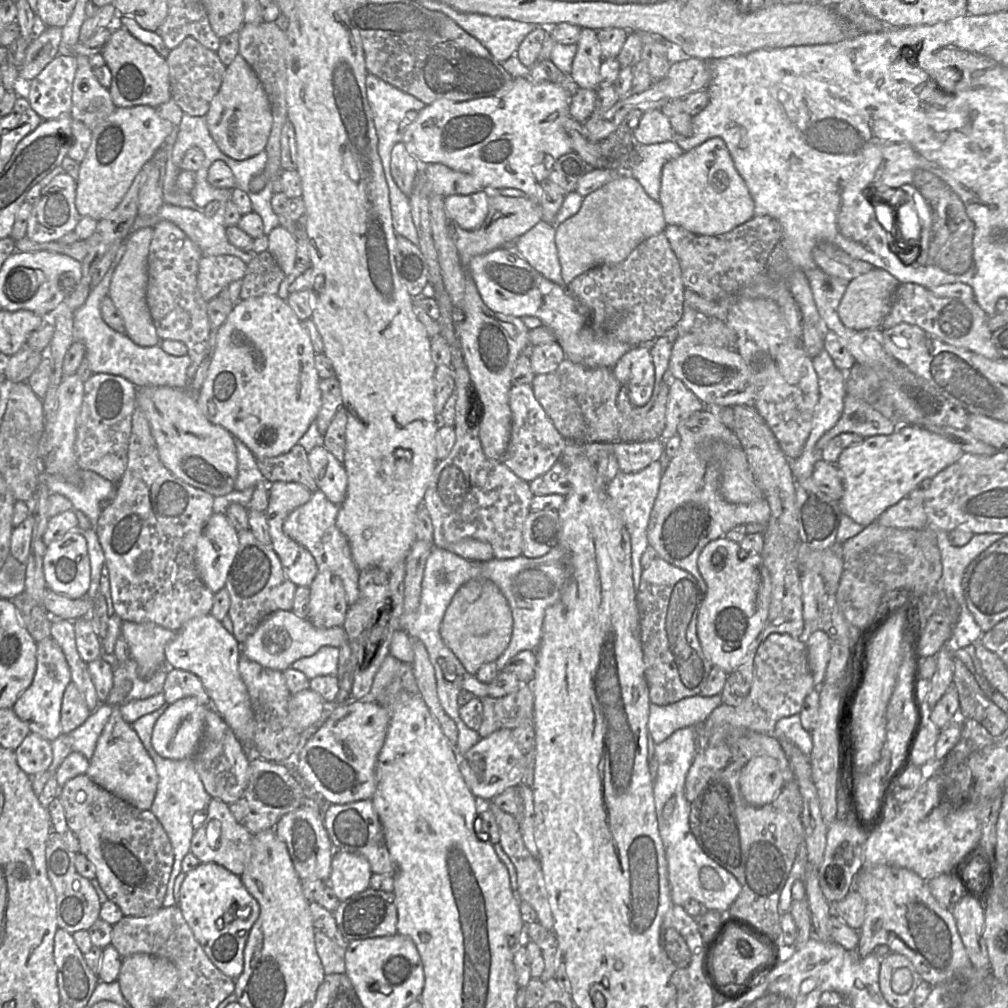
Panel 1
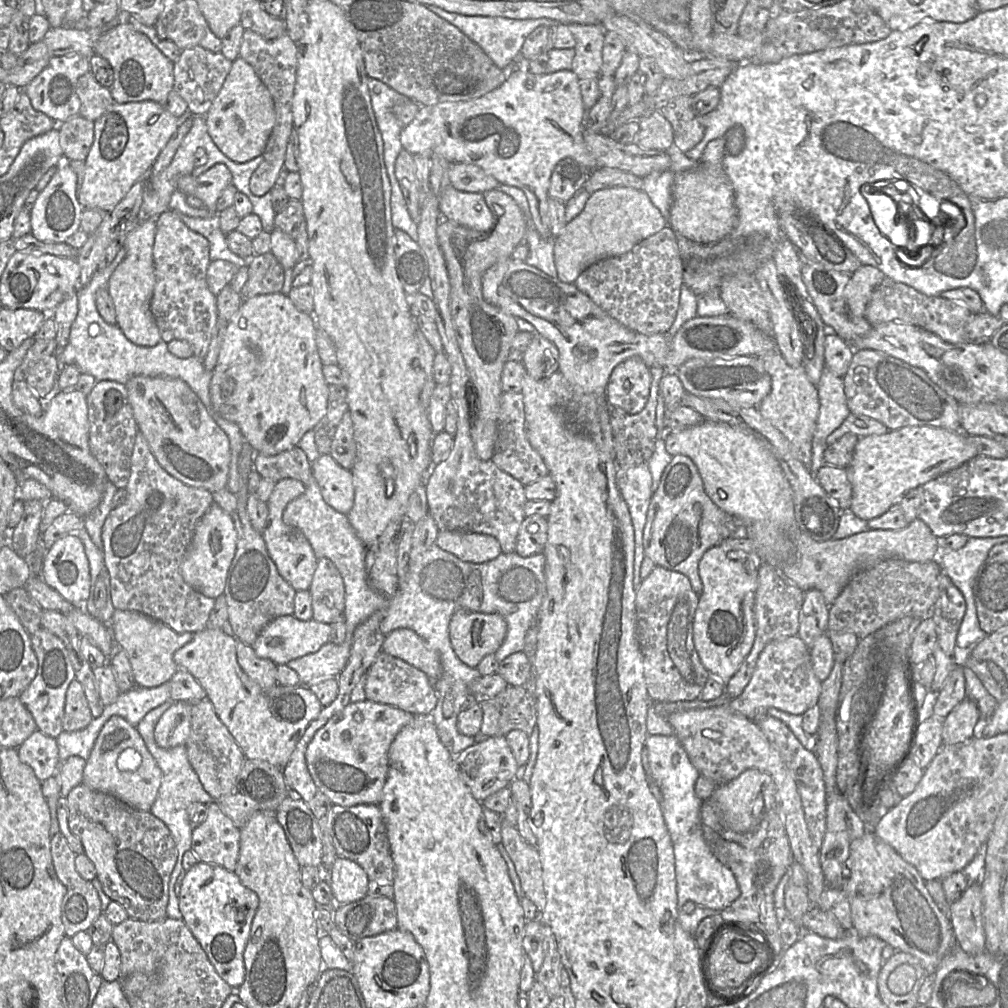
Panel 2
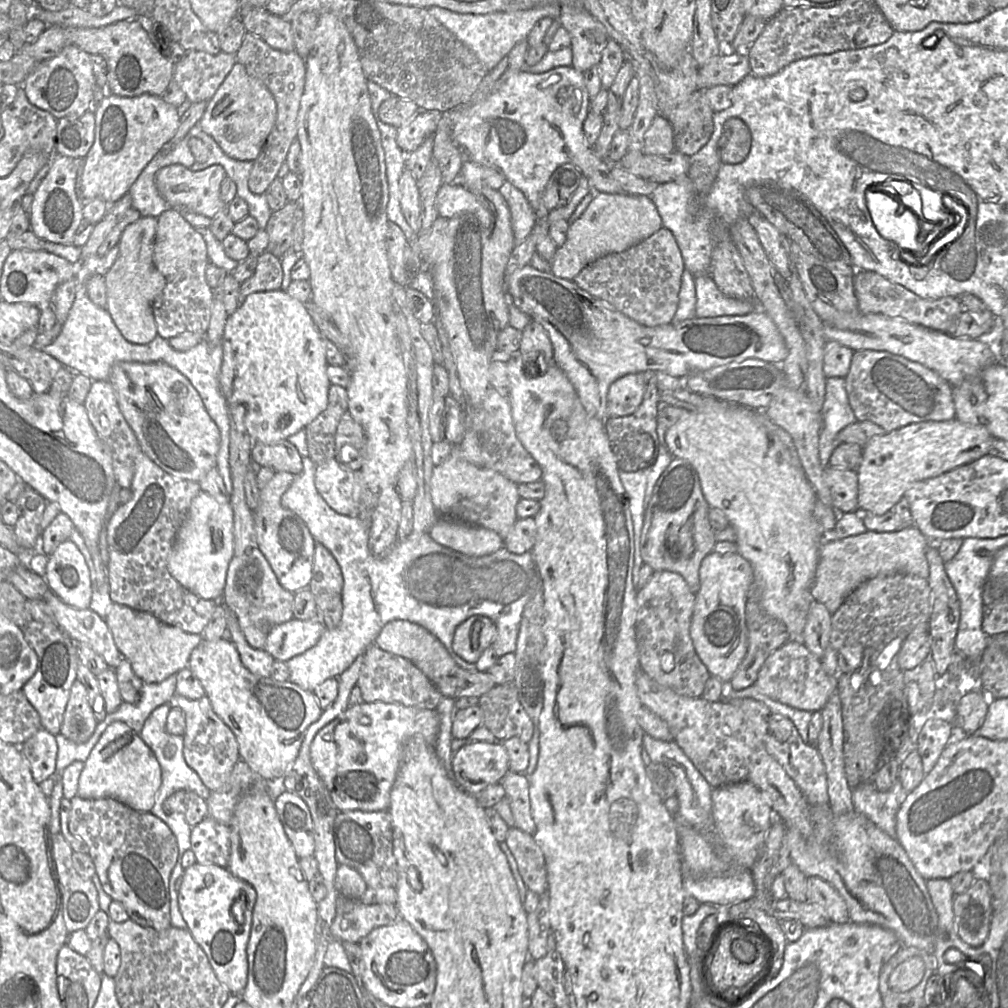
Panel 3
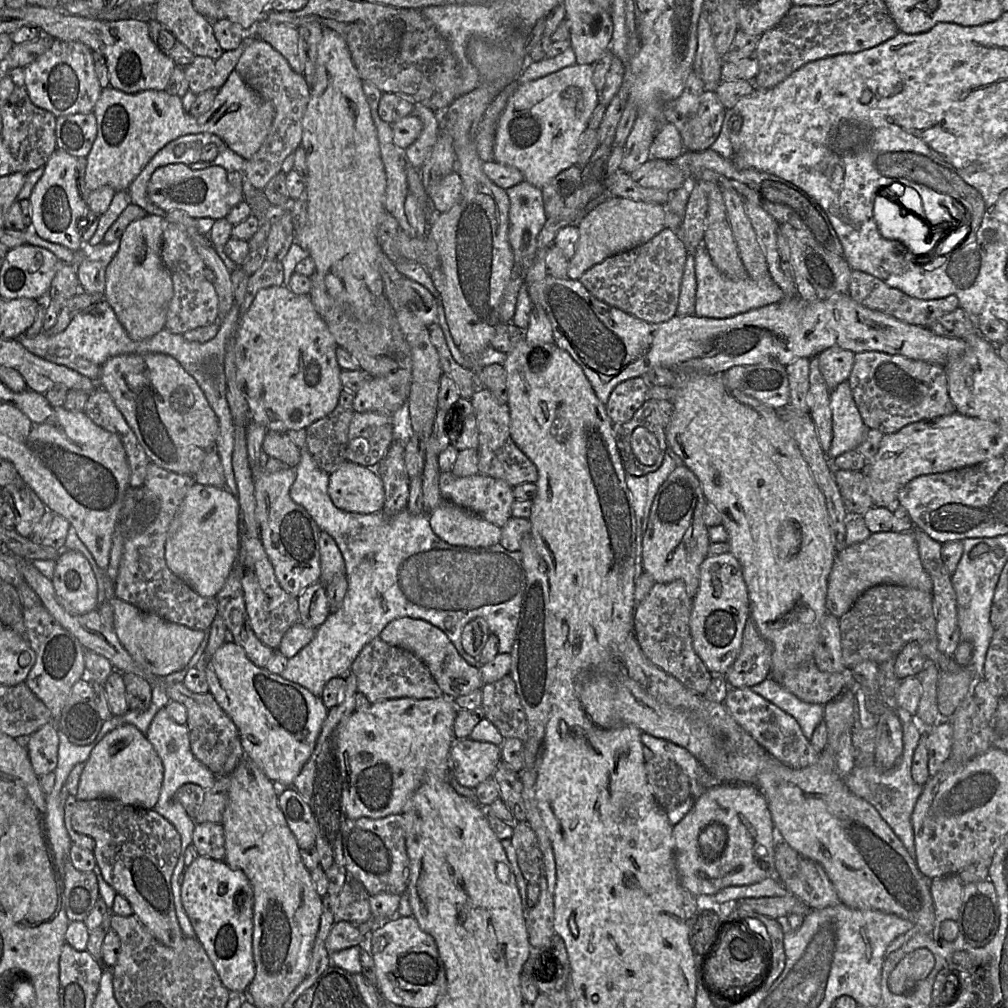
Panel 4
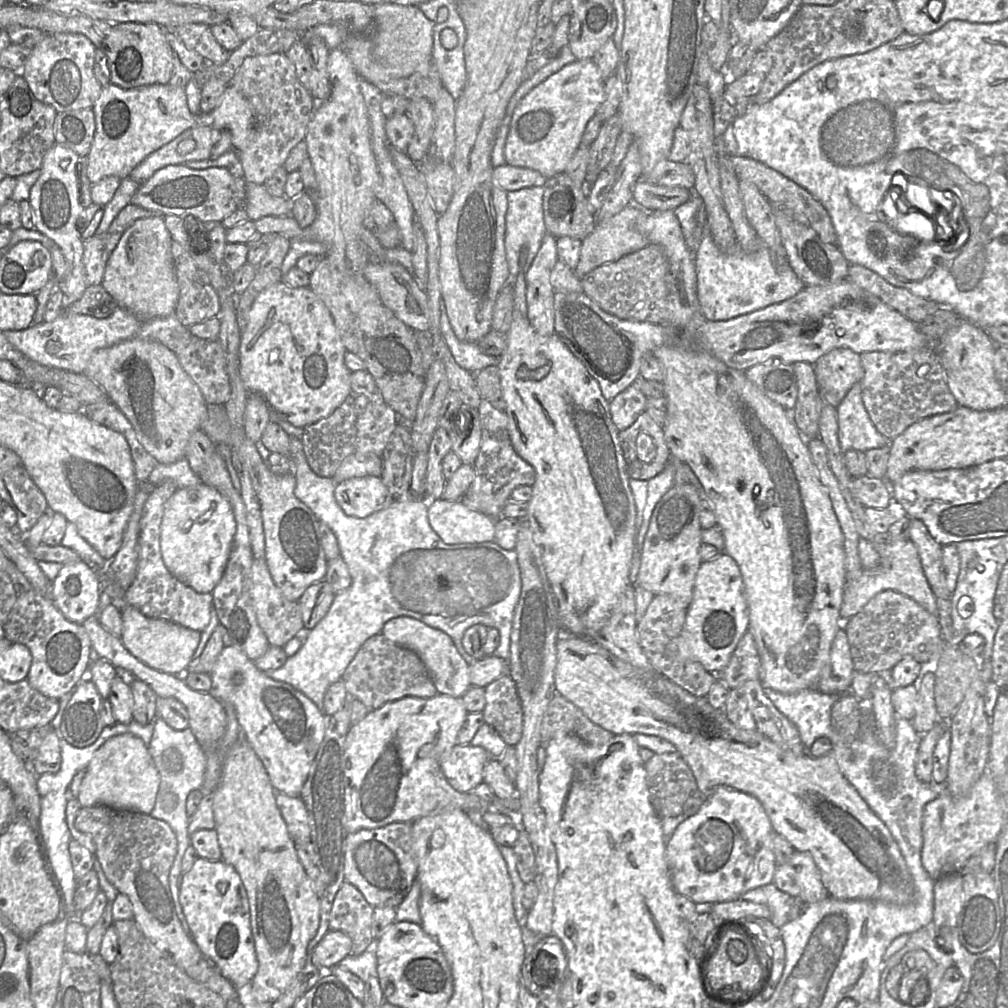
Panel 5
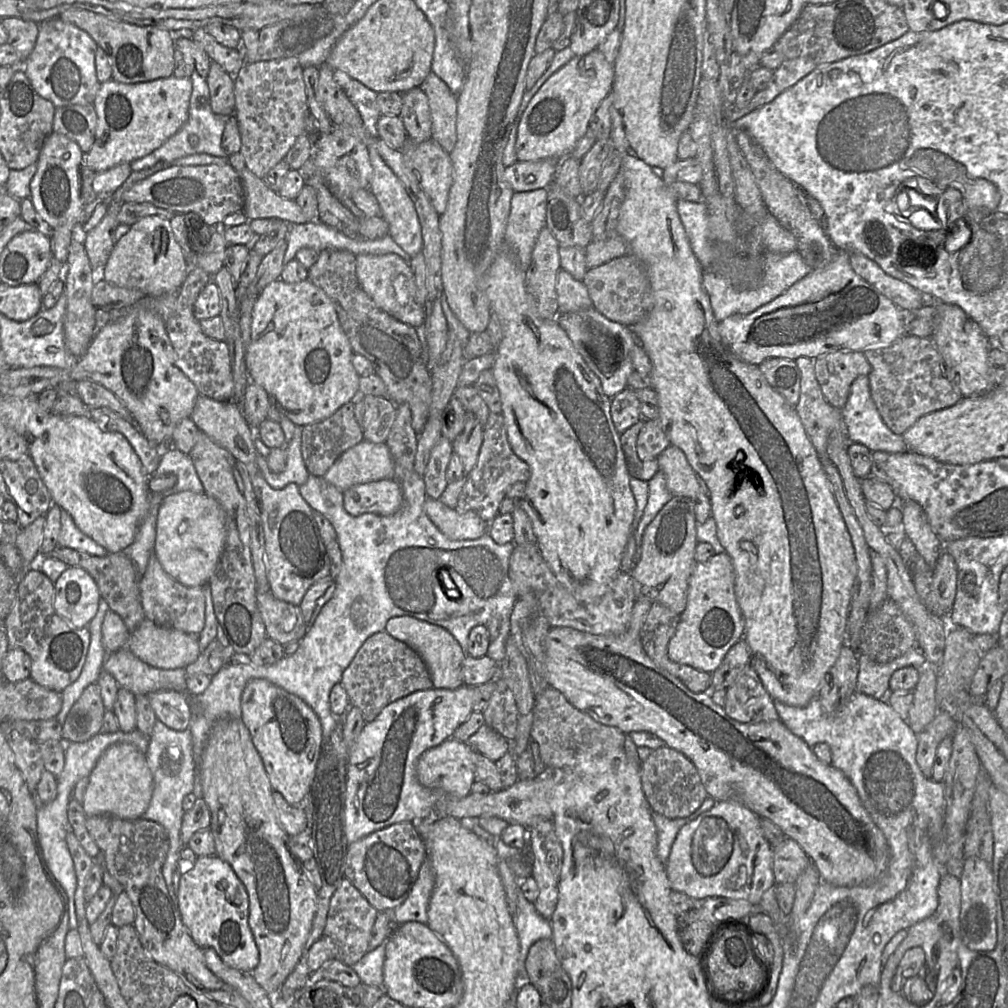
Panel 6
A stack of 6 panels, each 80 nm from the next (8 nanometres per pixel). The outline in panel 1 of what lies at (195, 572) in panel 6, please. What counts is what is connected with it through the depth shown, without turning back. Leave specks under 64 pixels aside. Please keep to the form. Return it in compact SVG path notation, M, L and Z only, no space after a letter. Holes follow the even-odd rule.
M213 513L197 541L195 565L200 579L214 594L225 587L238 547L238 532L226 515Z

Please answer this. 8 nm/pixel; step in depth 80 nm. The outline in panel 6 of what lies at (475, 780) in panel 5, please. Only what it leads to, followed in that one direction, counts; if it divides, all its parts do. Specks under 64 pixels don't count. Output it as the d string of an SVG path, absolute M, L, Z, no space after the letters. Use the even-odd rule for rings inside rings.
M454 738L432 747L421 754L417 760L416 773L419 783L432 790L442 791L449 796L463 798L471 793L475 782L476 751L466 742Z

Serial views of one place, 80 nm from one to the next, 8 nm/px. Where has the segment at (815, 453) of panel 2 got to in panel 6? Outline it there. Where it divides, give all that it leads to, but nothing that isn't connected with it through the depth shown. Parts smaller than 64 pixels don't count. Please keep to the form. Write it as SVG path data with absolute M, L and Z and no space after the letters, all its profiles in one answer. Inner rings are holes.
M860 375L853 382L845 406L841 409L845 434L849 443L860 443L870 451L885 451L889 454L909 451L902 435L893 433L881 418L871 397L868 375Z

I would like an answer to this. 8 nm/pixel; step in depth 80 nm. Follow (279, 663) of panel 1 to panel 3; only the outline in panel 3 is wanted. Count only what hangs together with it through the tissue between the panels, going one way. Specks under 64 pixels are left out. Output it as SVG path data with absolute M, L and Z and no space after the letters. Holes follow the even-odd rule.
M292 618L270 631L263 649L275 660L286 662L315 646L325 629L320 619Z

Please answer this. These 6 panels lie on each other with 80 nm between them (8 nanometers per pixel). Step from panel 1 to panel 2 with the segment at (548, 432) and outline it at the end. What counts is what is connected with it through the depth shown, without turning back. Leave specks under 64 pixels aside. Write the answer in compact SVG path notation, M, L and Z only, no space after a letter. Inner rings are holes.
M502 392L497 422L497 440L490 459L499 469L524 486L548 475L548 468L540 454L531 446L525 426L525 410L521 392Z

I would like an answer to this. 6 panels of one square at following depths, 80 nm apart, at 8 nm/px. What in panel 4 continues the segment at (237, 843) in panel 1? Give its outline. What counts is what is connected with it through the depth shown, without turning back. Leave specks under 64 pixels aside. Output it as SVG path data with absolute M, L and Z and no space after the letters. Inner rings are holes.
M209 822L195 824L192 845L198 856L224 861L225 837L222 825Z

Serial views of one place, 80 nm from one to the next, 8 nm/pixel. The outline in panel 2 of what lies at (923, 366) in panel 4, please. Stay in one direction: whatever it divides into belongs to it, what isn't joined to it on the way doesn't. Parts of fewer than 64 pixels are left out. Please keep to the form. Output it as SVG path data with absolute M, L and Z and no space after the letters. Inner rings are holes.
M855 349L843 382L850 412L878 420L889 430L933 426L961 431L961 404L935 384L924 370L883 351Z

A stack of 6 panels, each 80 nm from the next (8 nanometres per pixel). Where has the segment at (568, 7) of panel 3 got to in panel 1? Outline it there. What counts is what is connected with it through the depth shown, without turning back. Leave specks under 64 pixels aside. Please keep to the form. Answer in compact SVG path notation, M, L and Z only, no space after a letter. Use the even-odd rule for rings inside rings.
M581 28L578 51L572 63L571 78L579 88L596 90L602 82L600 66L603 56L597 31Z

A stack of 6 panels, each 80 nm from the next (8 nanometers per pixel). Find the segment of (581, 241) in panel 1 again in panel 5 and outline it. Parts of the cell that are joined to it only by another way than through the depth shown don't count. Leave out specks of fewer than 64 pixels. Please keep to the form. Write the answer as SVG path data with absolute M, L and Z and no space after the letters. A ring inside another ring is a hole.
M631 202L613 217L604 221L596 221L592 232L582 240L579 261L573 270L579 279L600 265L615 261L649 244L647 238L635 228L641 209Z

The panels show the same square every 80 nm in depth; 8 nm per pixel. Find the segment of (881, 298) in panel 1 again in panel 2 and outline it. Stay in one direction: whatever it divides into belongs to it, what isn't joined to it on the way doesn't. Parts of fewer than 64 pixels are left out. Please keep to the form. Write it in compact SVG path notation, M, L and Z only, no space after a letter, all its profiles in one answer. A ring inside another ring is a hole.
M861 265L851 274L844 290L844 298L853 315L864 317L873 291L884 279L885 275L870 265Z

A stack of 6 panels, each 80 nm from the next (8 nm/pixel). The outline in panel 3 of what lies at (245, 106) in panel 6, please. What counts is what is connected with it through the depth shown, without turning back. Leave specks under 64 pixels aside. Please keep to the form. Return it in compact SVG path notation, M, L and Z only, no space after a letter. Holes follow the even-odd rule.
M246 32L237 51L236 62L243 64L248 74L260 80L270 91L276 102L275 124L267 137L259 156L253 161L249 175L249 188L254 194L264 194L278 176L281 165L286 161L290 145L297 138L297 115L305 85L305 63L295 50L283 52L265 43L255 34Z

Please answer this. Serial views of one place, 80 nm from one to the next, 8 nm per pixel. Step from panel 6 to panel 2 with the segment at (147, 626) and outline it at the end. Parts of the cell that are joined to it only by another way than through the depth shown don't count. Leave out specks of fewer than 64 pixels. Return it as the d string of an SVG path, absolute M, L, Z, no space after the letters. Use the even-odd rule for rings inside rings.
M115 609L110 629L114 643L128 655L133 676L138 686L153 688L170 681L172 676L179 670L174 661L174 653L190 642L194 633L178 633L164 623L145 614Z

